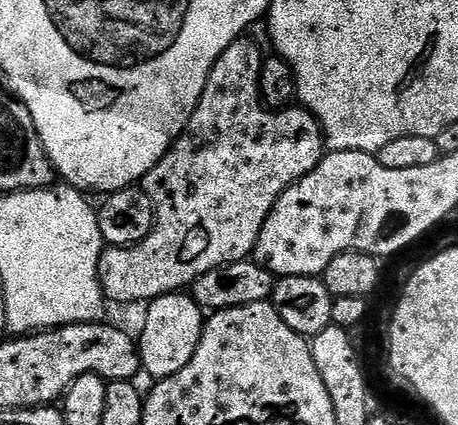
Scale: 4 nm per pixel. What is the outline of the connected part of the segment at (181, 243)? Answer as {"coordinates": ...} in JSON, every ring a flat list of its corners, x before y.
{"coordinates":[[241,38,230,42,230,46,226,46,226,50,222,50,218,62,214,62,214,66,210,70,204,93,194,110,192,121,184,128,184,133,173,142,172,149,156,163,154,170,150,170,144,176,142,181,144,193,152,197,156,207,156,224,152,227,152,233,140,244,135,244,133,248,113,248,108,246,105,247,103,254,100,255,98,274,100,275,100,289,104,291,105,301,112,303,113,300,116,304,142,303,141,305,143,305,145,302,156,300,159,296,187,289,199,276,215,268,221,268,223,264,233,264,239,260,249,259,255,253,256,243,262,234,262,226,266,222,270,210,274,210,278,198,291,184,297,184,302,177,310,174,310,170,314,170,314,166,318,166,318,162,326,155,324,131,320,129,320,124,307,108,293,106,276,111,267,107,264,101,260,99,260,75,262,74,265,53,263,51,260,52,259,46,248,39]]}

